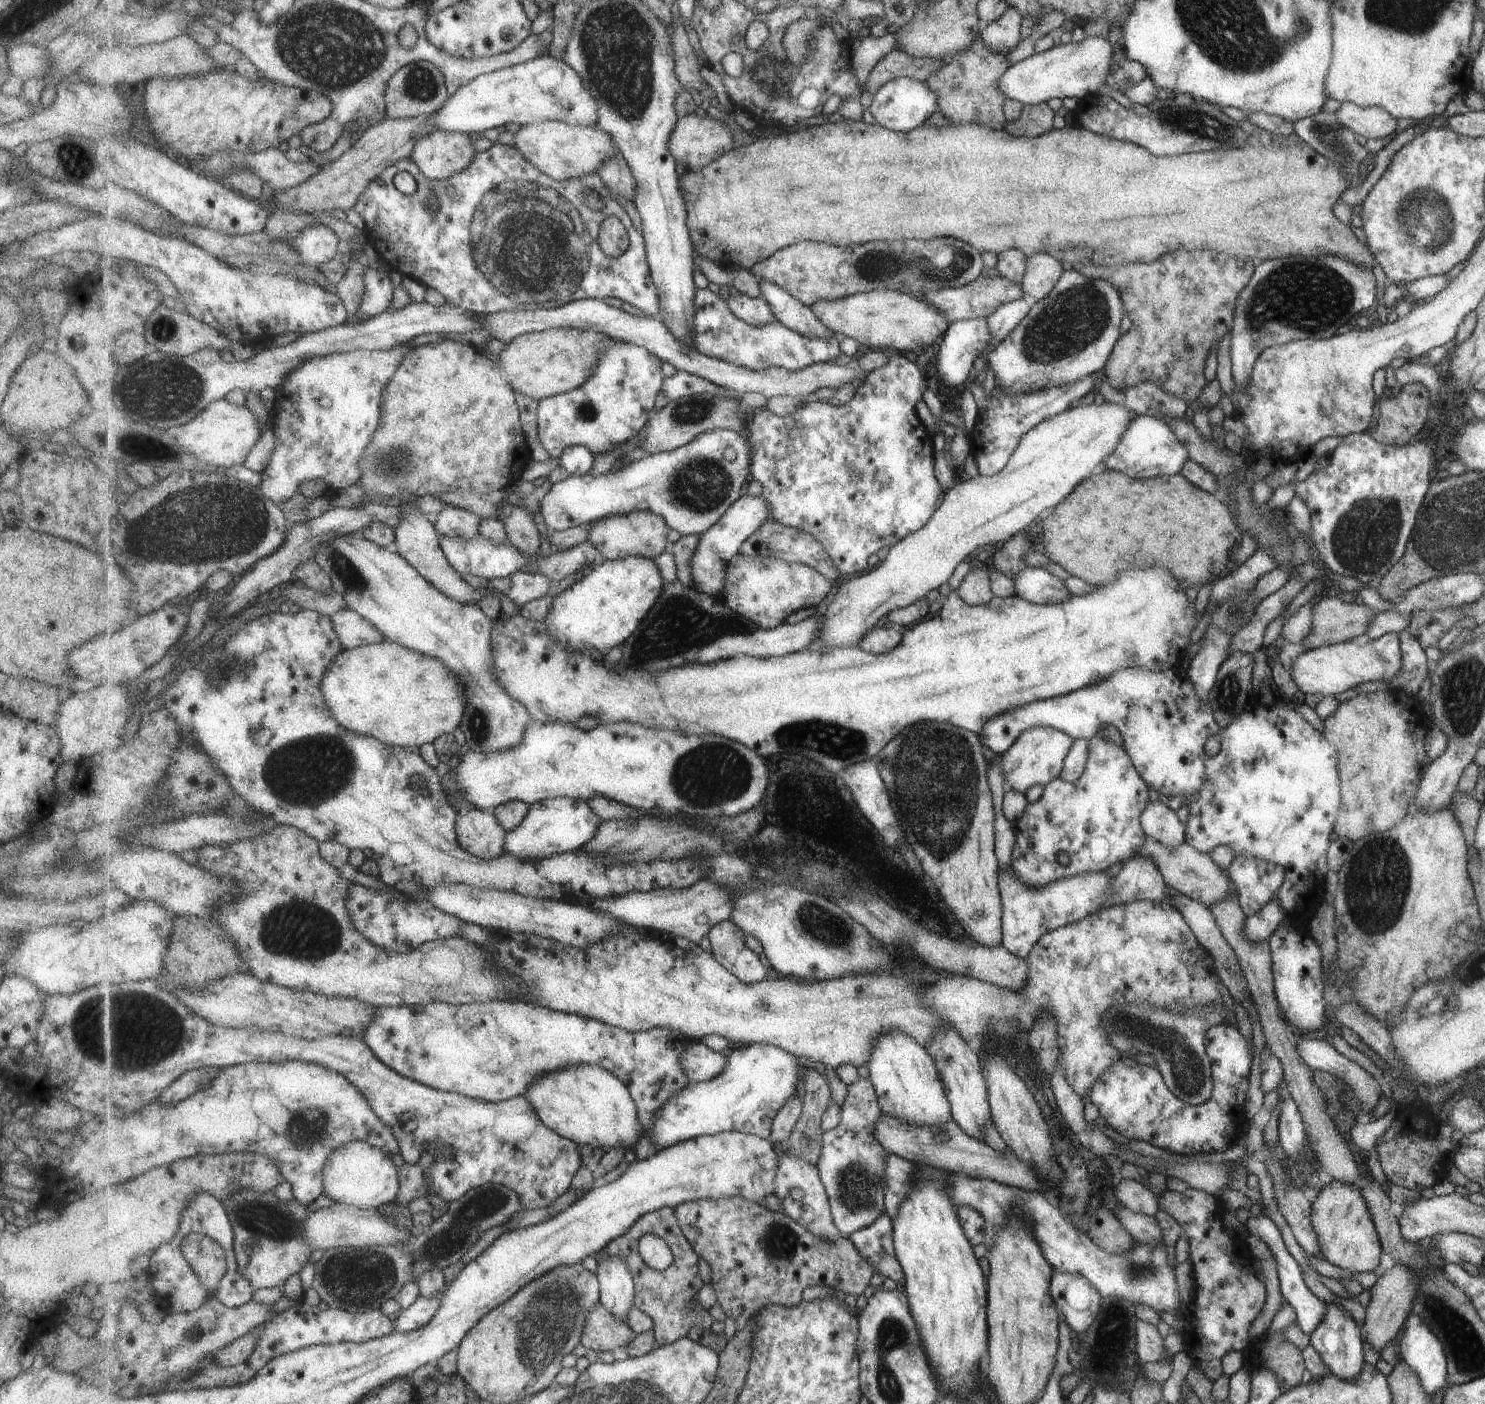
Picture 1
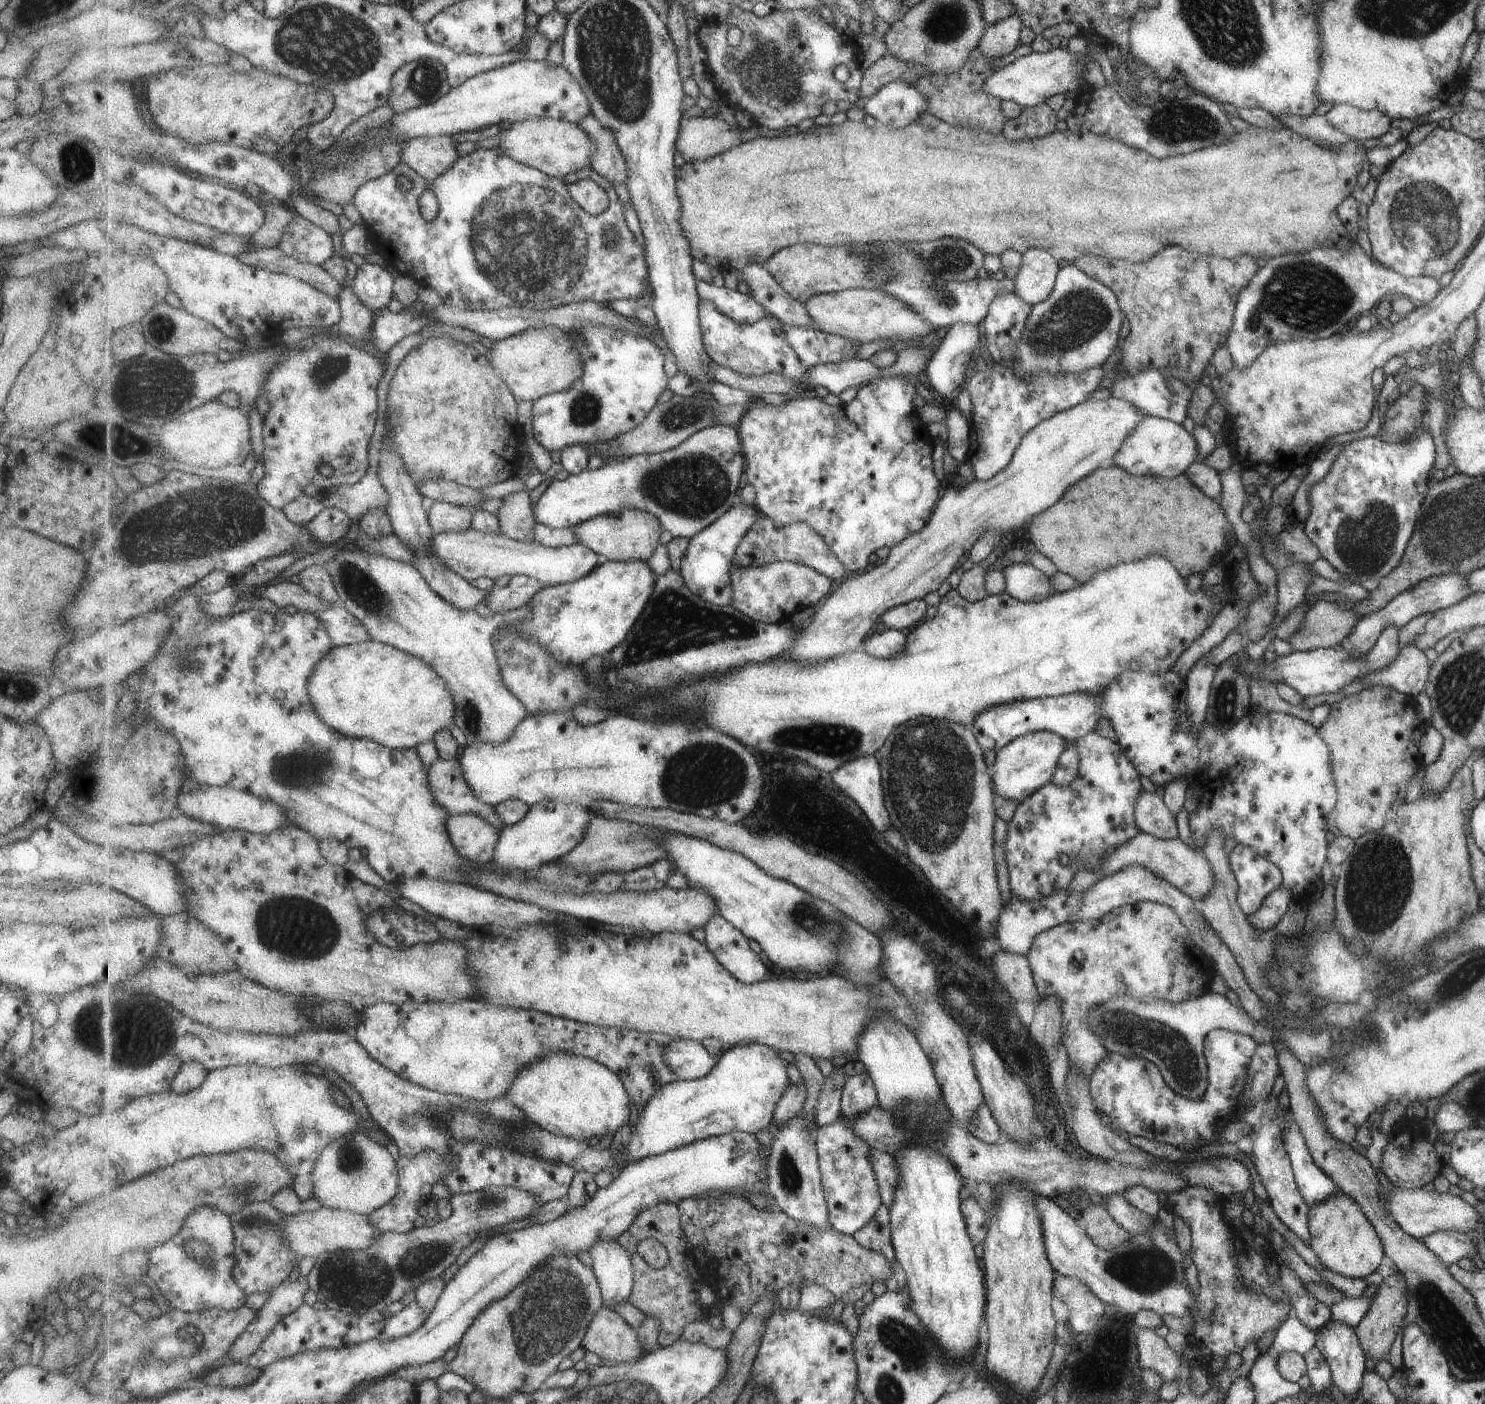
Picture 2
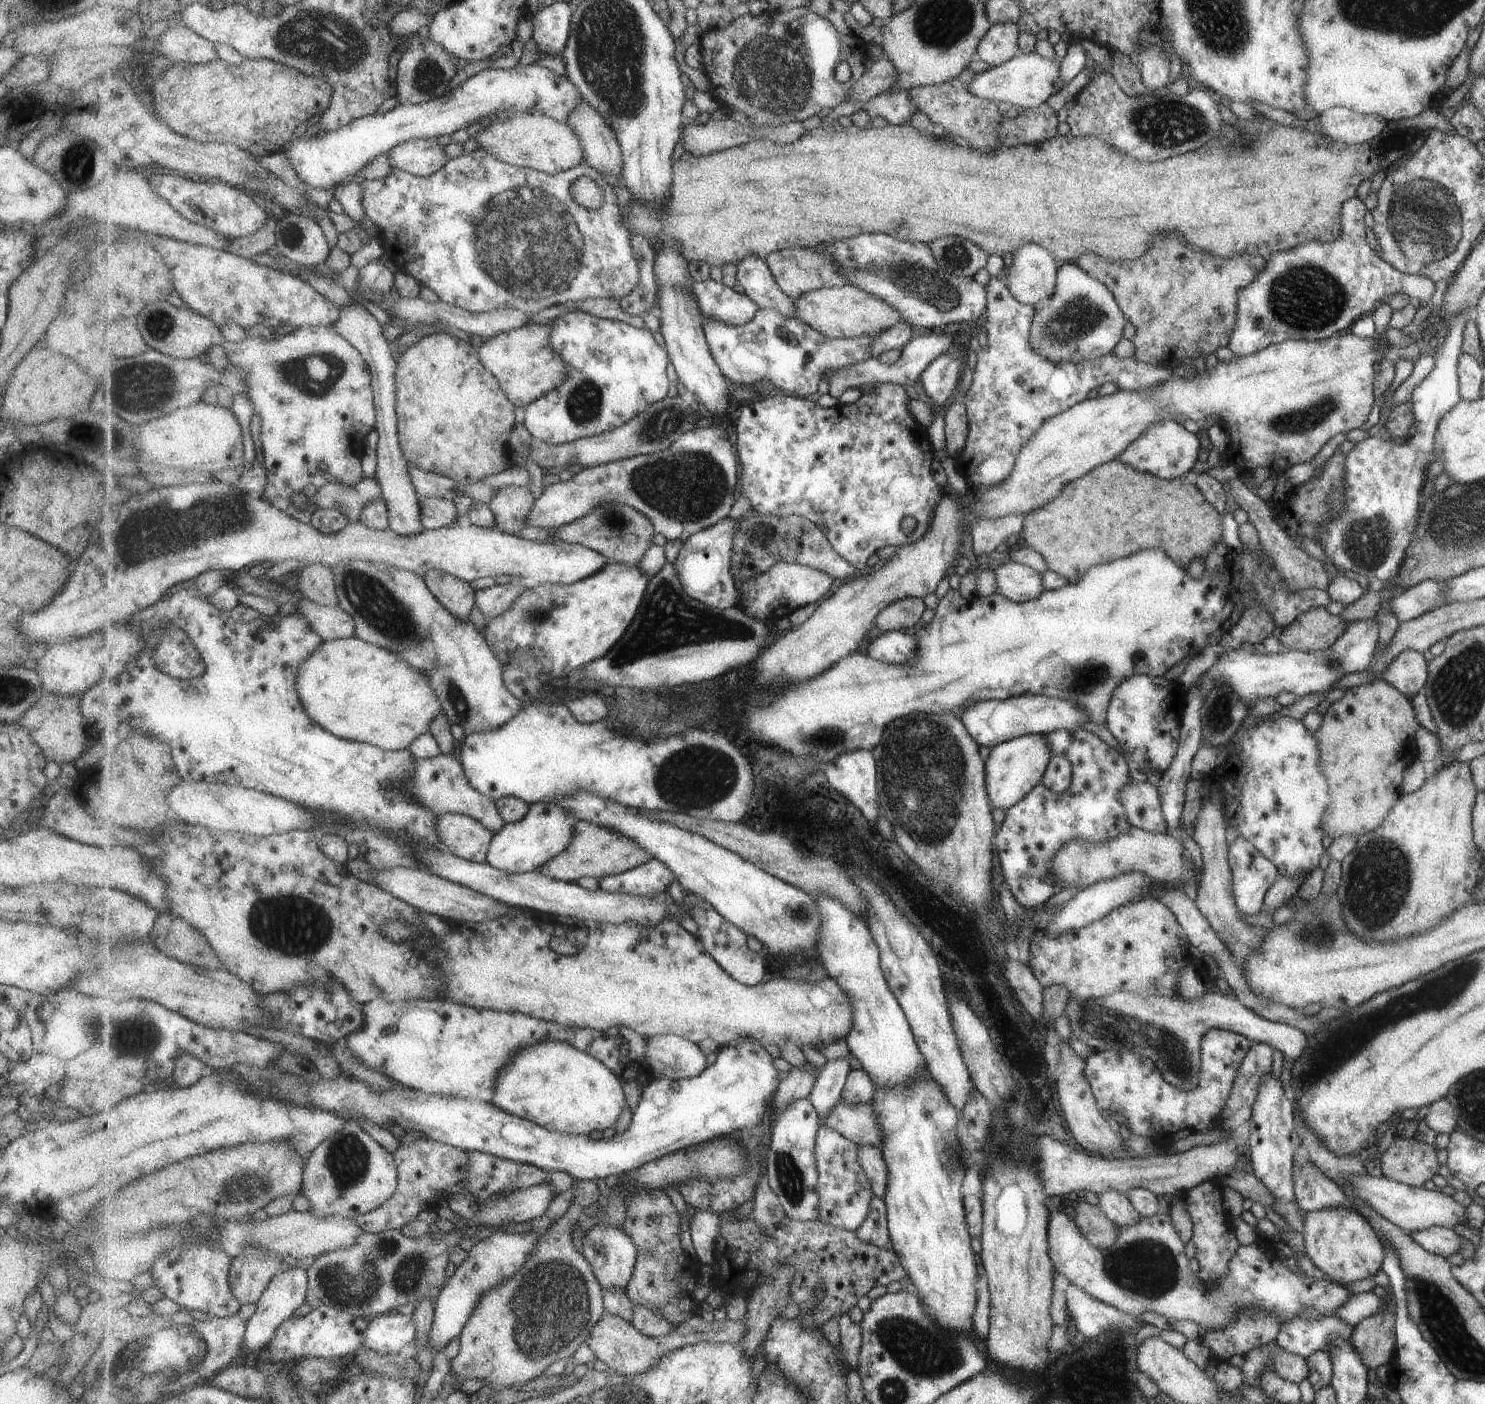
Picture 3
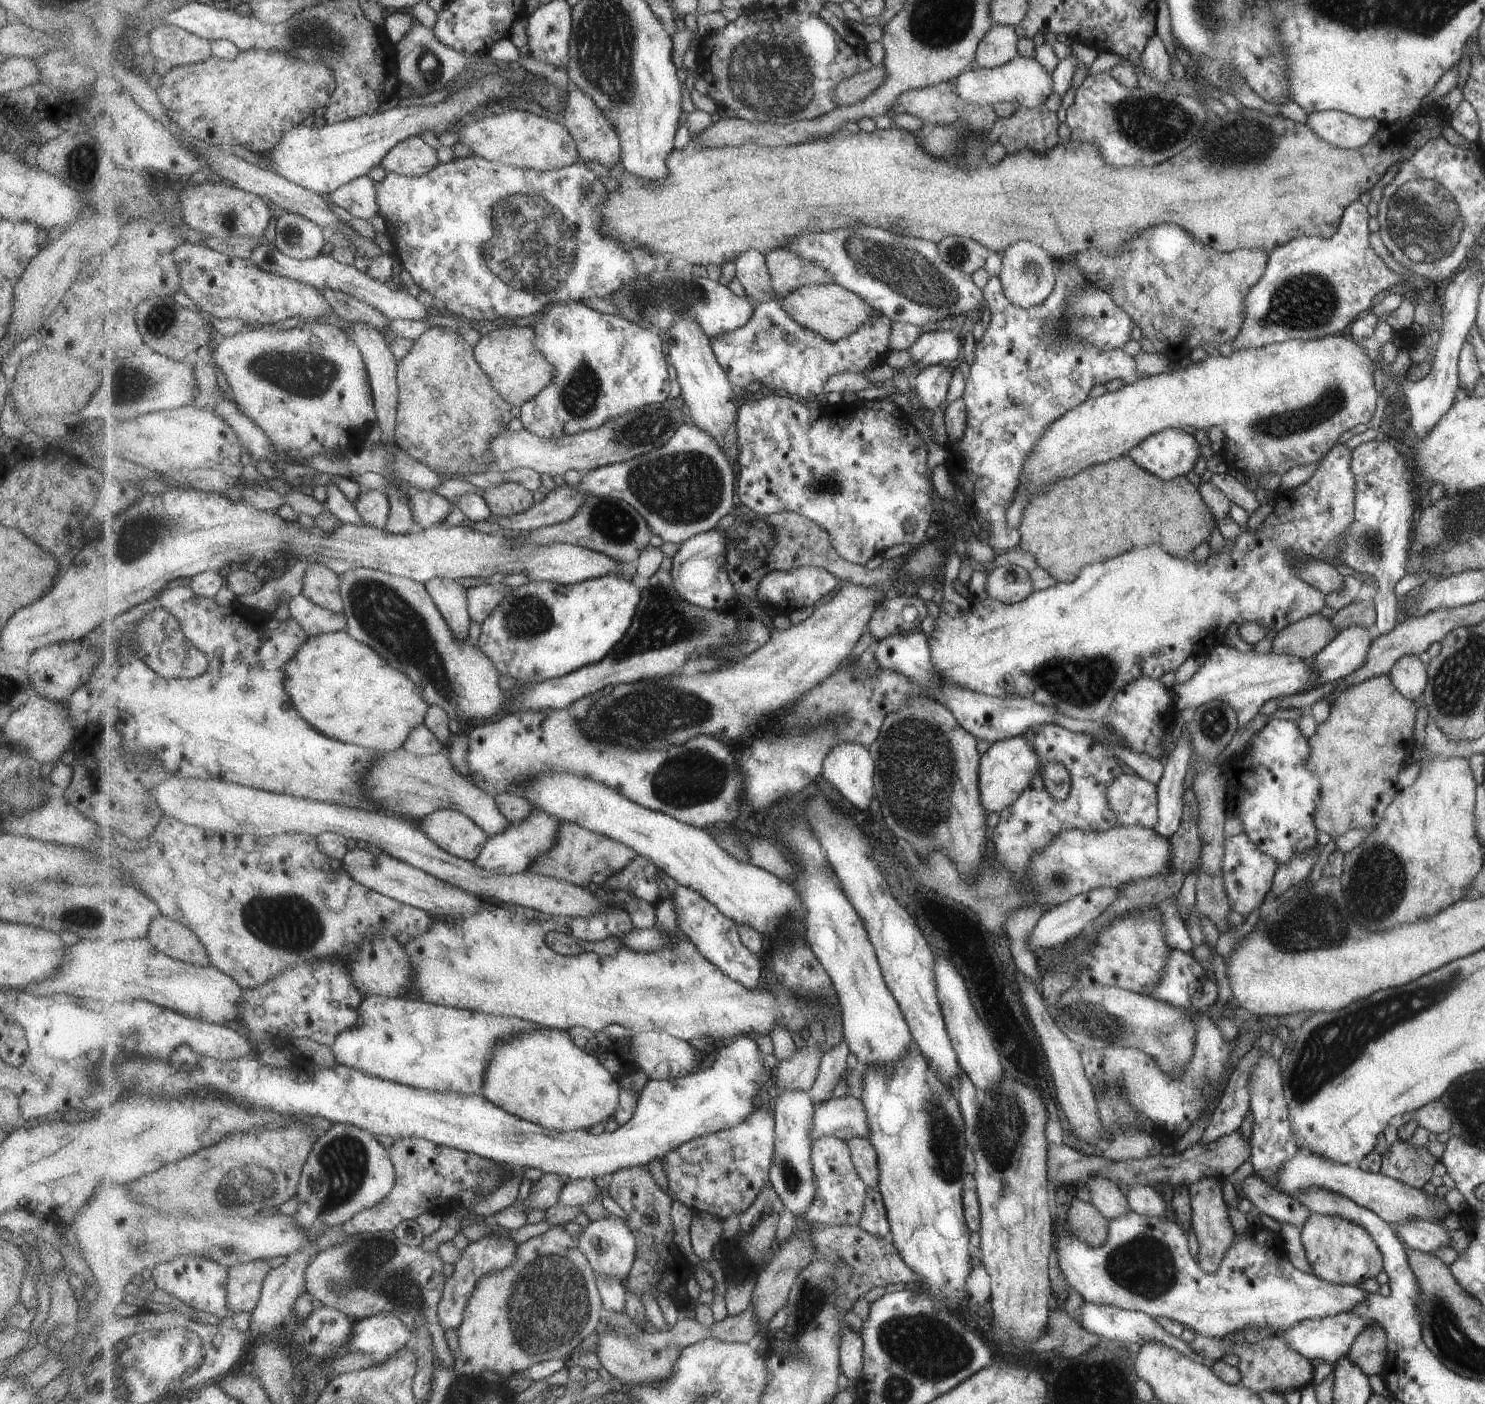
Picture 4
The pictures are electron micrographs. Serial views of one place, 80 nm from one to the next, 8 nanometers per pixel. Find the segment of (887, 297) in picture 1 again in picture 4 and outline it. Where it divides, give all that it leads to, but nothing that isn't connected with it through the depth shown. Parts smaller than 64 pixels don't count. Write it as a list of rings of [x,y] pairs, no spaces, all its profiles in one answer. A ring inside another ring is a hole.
[[[837,283],[798,288],[781,300],[781,304],[797,323],[813,329],[830,341],[847,338],[859,331],[864,324],[885,316],[862,296]]]

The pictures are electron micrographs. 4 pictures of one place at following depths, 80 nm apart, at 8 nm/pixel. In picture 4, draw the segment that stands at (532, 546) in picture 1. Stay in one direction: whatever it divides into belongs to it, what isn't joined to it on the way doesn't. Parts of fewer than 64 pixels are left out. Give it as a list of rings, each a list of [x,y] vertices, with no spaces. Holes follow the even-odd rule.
[[[503,483],[484,491],[486,503],[495,517],[510,517],[528,511],[536,502],[533,491],[521,484]]]

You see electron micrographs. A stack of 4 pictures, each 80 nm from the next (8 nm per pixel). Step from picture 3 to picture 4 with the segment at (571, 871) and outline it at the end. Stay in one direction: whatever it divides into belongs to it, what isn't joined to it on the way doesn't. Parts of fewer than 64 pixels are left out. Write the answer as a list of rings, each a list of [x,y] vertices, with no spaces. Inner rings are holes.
[[[565,822],[560,828],[555,848],[535,860],[527,871],[566,880],[582,887],[589,886],[591,882],[603,886],[607,879],[628,867],[638,856],[637,851],[610,836],[593,832],[577,823]]]

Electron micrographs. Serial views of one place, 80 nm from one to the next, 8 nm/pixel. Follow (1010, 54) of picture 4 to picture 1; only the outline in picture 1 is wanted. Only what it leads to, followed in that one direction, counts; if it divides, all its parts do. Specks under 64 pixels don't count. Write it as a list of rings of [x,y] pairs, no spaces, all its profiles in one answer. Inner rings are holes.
[[[1009,7],[997,20],[982,27],[979,40],[987,52],[1005,55],[1022,40],[1021,26],[1021,14]]]

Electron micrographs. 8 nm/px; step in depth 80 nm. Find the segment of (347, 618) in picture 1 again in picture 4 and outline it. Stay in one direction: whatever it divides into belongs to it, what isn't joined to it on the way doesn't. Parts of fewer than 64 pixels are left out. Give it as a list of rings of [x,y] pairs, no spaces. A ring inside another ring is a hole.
[[[303,593],[290,600],[289,610],[291,617],[303,625],[310,637],[348,629],[348,618],[345,613],[336,613],[319,606]]]

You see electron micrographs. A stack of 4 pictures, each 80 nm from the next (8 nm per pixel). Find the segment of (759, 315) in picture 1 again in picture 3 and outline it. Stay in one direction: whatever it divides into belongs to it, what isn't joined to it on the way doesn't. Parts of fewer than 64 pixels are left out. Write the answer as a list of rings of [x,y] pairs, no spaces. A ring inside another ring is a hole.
[[[711,279],[694,282],[694,293],[705,320],[713,317],[731,326],[744,325],[750,323],[761,309],[747,293],[739,294]]]

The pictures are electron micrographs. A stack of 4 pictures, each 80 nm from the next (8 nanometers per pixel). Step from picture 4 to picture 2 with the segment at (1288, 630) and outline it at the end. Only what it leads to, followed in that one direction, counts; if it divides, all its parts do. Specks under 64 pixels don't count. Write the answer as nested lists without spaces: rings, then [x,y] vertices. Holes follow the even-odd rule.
[[[1317,600],[1307,607],[1297,632],[1288,642],[1295,651],[1309,651],[1340,645],[1358,624],[1359,616],[1353,609],[1337,608],[1334,601]]]

